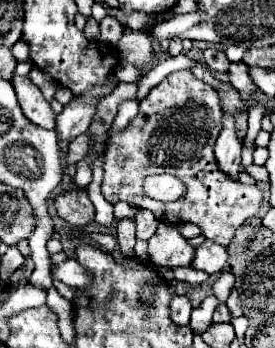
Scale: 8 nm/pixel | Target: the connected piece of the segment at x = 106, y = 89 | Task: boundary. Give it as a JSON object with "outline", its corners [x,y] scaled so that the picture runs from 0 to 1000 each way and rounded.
{"outline":[[[411,218],[411,241],[389,241],[389,247],[375,247],[375,253],[338,253],[331,264],[302,270],[302,276],[280,282],[280,287],[258,287],[265,270],[258,270],[244,253],[215,247],[215,253],[207,253],[207,270],[200,270],[200,287],[222,293],[229,305],[244,299],[244,305],[229,310],[229,322],[207,333],[200,379],[207,379],[215,402],[273,402],[280,391],[309,385],[316,368],[324,368],[324,356],[331,356],[331,339],[338,339],[338,328],[345,328],[353,293],[360,293],[375,276],[389,276],[389,270],[404,264],[404,253],[425,247],[425,236],[433,236],[433,230]]]}

